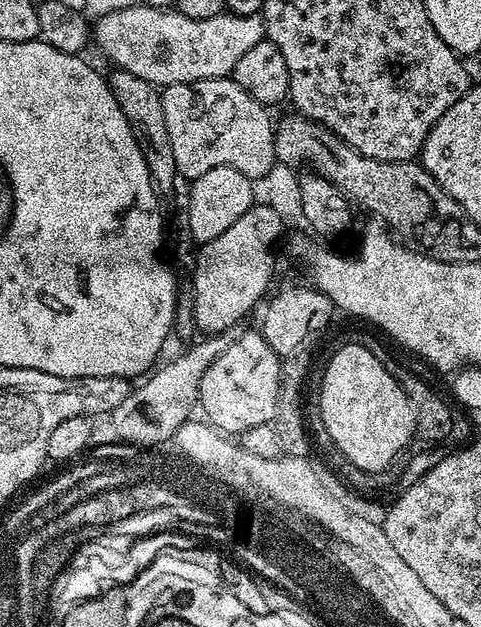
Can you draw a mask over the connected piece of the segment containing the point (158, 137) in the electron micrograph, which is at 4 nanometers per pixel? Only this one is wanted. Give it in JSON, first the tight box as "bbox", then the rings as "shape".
{"bbox":[108,69,180,193],"shape":[[[121,69],[111,71],[108,82],[112,89],[112,97],[116,97],[124,117],[128,117],[132,137],[136,137],[136,145],[140,145],[140,153],[144,153],[144,165],[148,165],[154,190],[159,193],[172,190],[174,182],[179,182],[180,176],[176,169],[176,157],[172,157],[172,141],[168,138],[167,122],[164,121],[164,105],[159,88],[128,71]]]}

